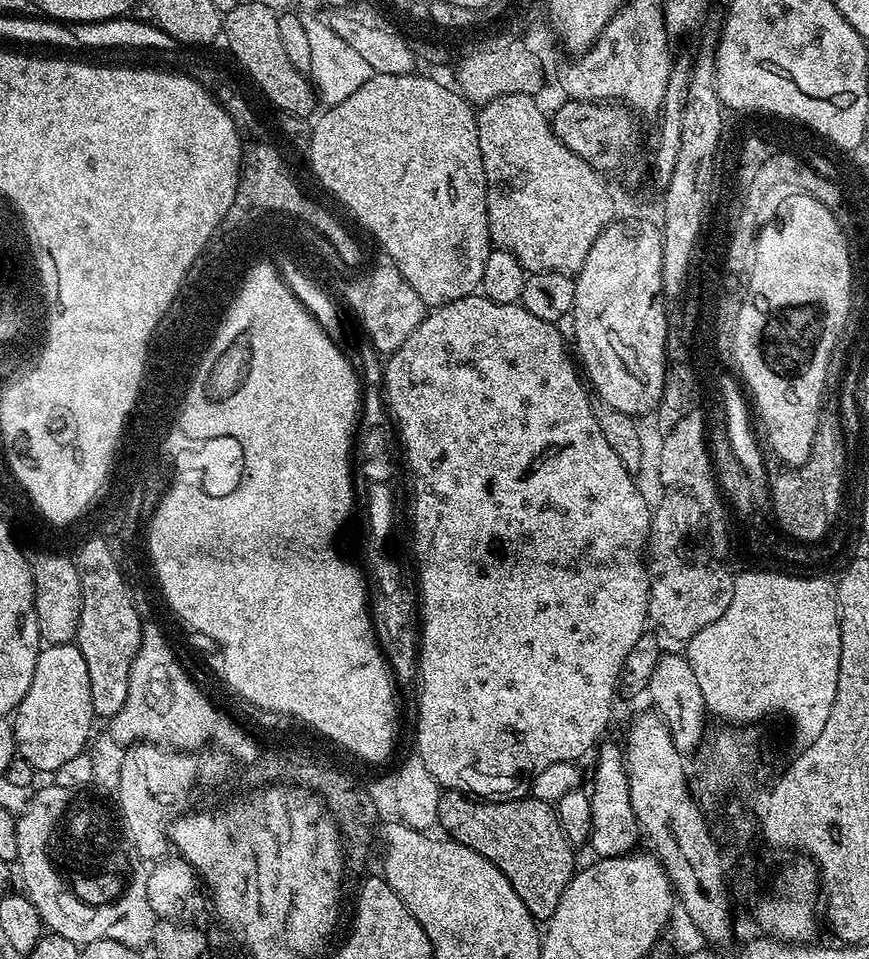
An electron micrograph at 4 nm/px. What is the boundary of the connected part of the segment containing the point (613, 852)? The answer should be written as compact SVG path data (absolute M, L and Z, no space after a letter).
M604 742L599 745L595 756L596 770L592 774L592 788L590 787L592 833L588 844L600 858L614 858L635 853L636 843L641 843L642 833L630 804L630 782L627 778L625 749L619 743L616 745Z

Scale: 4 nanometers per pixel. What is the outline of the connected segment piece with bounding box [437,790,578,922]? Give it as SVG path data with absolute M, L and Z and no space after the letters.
M448 790L441 795L440 805L438 806L439 827L444 827L449 837L458 841L462 846L482 854L514 886L514 894L526 902L526 910L535 916L537 921L546 922L558 910L558 902L566 890L566 886L572 881L574 873L577 871L576 856L574 845L568 841L566 834L562 834L562 826L556 817L555 807L541 800L525 798L504 798L499 802L485 802L480 798L473 798L471 795L455 790Z

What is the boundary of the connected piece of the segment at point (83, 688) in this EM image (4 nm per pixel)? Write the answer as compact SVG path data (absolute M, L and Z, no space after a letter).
M75 643L41 647L30 690L26 690L26 698L22 698L10 720L19 759L30 762L37 772L56 773L58 766L89 747L92 722L90 677L82 651Z

